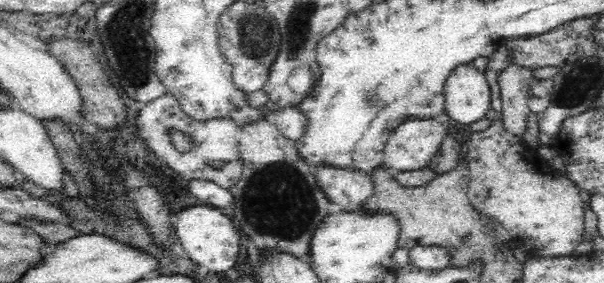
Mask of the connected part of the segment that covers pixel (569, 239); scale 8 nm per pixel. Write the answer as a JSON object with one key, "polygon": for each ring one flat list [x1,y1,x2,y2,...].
{"polygon":[[499,118,491,122,490,126,482,131,472,132,472,136,468,138,466,142,466,152,464,153,464,160,469,168,469,186,468,186,468,198,470,203,480,209,480,213,484,213,486,216,496,217,503,227,510,232,511,238,520,238,522,245,526,250,534,250,536,256,552,258,560,255,572,255,574,247,582,241,584,238,584,200,582,194,580,194,580,187,565,173,560,170,554,170,548,163,540,158,535,148,528,148,522,141,522,138,508,132,503,125,503,122]]}

